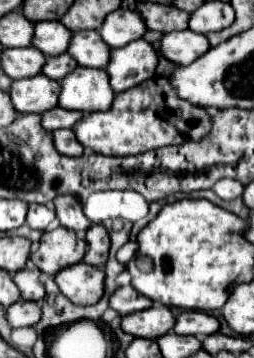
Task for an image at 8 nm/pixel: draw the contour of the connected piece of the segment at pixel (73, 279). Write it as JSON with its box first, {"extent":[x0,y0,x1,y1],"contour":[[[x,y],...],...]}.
{"extent":[55,264,105,306],"contour":[[[73,264],[69,268],[63,268],[55,282],[59,290],[73,302],[81,306],[97,304],[103,298],[105,292],[105,270],[103,268],[91,268],[89,264]]]}

